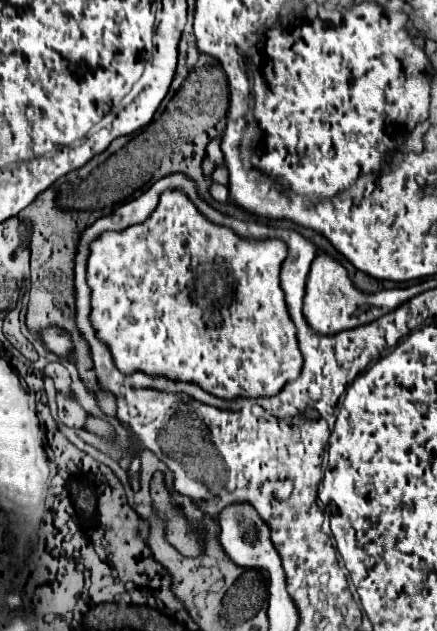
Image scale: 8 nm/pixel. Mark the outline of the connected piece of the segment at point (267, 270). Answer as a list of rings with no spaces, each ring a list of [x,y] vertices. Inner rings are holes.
[[[168,190],[160,196],[160,204],[146,224],[130,226],[126,232],[106,232],[90,250],[88,282],[92,288],[92,324],[98,336],[108,340],[114,362],[122,372],[132,374],[134,370],[144,370],[176,380],[192,380],[220,398],[272,396],[300,374],[302,354],[296,342],[296,328],[286,310],[284,292],[278,286],[286,244],[278,240],[242,240],[230,228],[208,222],[182,192]],[[204,266],[213,267],[206,272],[202,270]],[[222,270],[230,272],[235,281],[222,279],[225,299],[222,306],[216,308],[206,297],[211,298],[211,292],[221,293],[216,289]],[[188,288],[196,290],[203,305],[190,300]],[[206,312],[212,314],[212,322],[204,320]]]

